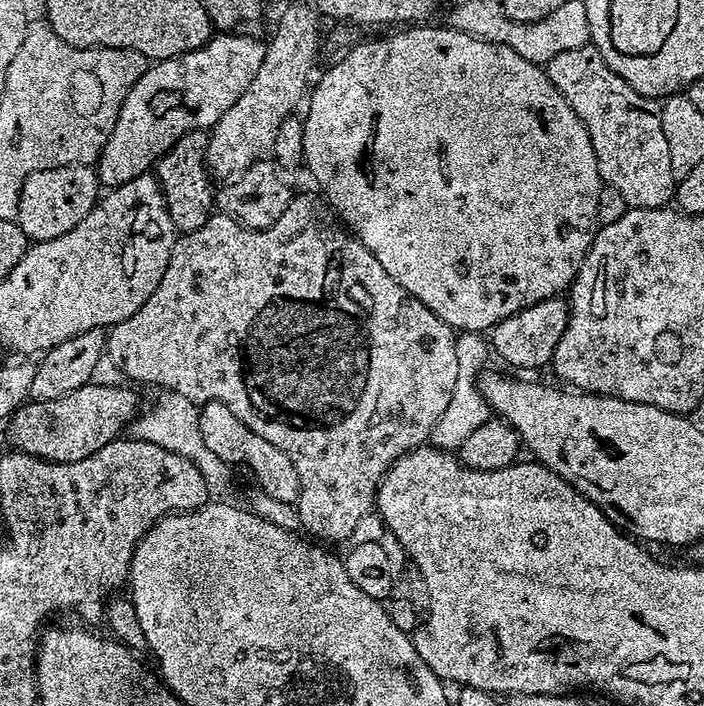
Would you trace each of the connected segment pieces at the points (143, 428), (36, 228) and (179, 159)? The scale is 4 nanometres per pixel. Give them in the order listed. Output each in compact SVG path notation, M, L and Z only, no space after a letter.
M164 390L159 395L145 412L143 409L132 421L131 435L142 442L154 442L154 446L162 446L162 450L170 450L194 462L194 466L198 466L198 474L202 474L213 493L226 491L232 484L234 468L218 458L203 442L202 434L199 433L200 408L196 401L186 398L180 392Z
M87 164L58 166L54 170L38 170L25 178L20 187L16 206L16 224L27 234L29 241L53 240L78 226L95 206L102 185L95 167Z
M204 130L188 132L154 165L154 175L160 182L160 189L164 191L168 213L180 234L206 226L214 214L214 187L208 167L208 138L209 133Z

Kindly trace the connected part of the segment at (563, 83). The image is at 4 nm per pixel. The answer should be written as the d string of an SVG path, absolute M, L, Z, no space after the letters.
M595 44L566 50L550 58L546 66L550 82L566 98L590 134L600 179L618 190L629 208L662 208L673 199L677 181L670 170L670 146L662 131L661 101L638 94L602 58Z

